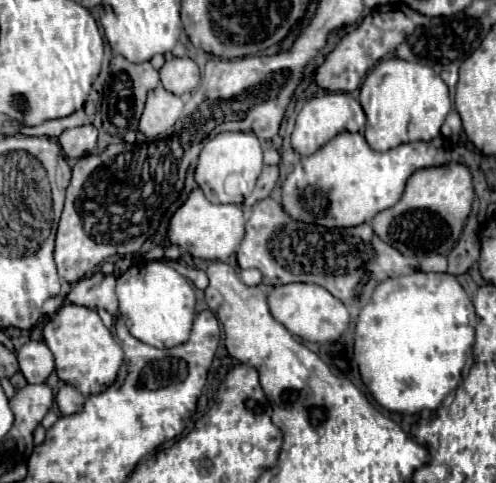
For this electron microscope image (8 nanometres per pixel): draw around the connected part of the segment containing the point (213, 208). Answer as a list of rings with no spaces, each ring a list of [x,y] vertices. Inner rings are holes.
[[[193,189],[187,201],[173,213],[167,229],[167,237],[181,251],[191,257],[205,261],[227,261],[233,255],[243,239],[245,215],[239,205],[213,205],[205,199],[201,189]]]

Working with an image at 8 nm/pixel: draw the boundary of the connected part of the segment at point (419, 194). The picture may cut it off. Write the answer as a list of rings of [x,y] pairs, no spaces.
[[[449,161],[439,167],[425,167],[411,175],[399,203],[375,215],[371,225],[385,243],[401,251],[405,257],[431,253],[447,257],[463,231],[463,225],[471,213],[473,199],[475,187],[467,165]]]

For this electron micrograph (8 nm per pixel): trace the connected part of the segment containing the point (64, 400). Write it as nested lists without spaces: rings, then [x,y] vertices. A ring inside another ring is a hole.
[[[61,385],[57,397],[55,397],[59,409],[63,415],[73,415],[77,411],[83,409],[83,403],[85,403],[85,397],[71,385]]]

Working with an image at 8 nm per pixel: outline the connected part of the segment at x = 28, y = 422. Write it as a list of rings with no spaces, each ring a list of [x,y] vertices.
[[[45,383],[25,385],[15,393],[9,405],[15,415],[15,423],[13,429],[5,435],[3,447],[7,447],[5,451],[9,451],[11,461],[17,463],[27,455],[27,445],[33,445],[33,431],[41,423],[45,413],[51,409],[53,393]]]

